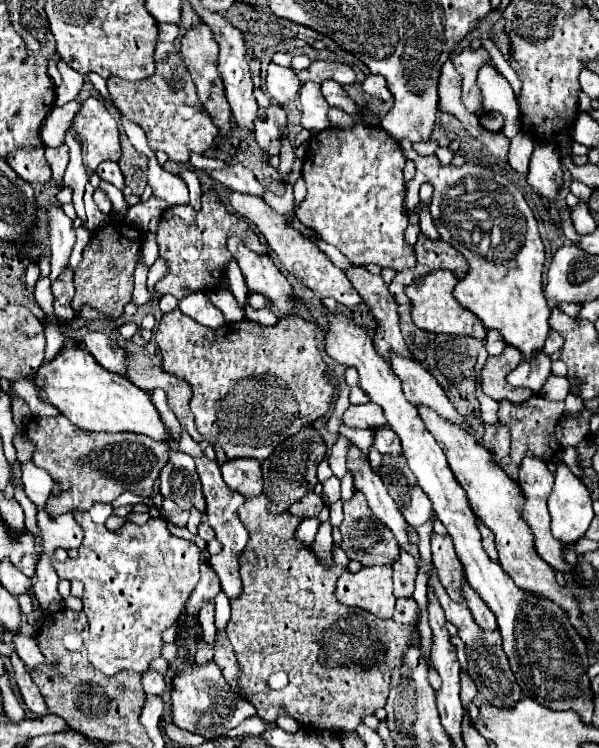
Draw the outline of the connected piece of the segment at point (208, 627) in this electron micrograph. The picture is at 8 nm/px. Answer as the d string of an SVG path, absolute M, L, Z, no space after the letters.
M208 601L208 603L202 607L198 619L200 619L202 633L204 633L202 639L204 639L206 643L214 643L214 631L216 631L216 625L214 625L214 601Z

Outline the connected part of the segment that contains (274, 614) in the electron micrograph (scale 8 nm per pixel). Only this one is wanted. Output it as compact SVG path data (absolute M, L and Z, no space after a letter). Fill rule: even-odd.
M264 493L246 497L236 511L250 535L240 555L242 593L230 601L232 615L226 627L240 665L240 693L266 721L276 721L276 715L286 711L314 731L352 731L364 715L384 707L388 675L400 663L404 643L416 627L340 605L334 589L344 567L320 563L312 547L294 537L302 519L288 511L272 515L268 503ZM276 671L288 675L288 685L280 691L268 689L266 683Z

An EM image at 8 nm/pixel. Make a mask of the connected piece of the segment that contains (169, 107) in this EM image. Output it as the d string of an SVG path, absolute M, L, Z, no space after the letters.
M158 43L154 51L154 61L154 75L142 81L124 81L120 77L110 77L108 91L120 113L144 129L152 151L164 151L170 161L186 163L190 159L190 153L202 155L212 145L218 135L218 127L204 111L196 95L192 77L174 43Z

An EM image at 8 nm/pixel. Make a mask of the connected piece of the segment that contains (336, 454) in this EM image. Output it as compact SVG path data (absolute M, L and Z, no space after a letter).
M340 437L334 447L330 449L330 457L328 457L328 465L334 473L334 477L342 479L346 475L346 467L344 467L344 447L348 447L348 439Z

